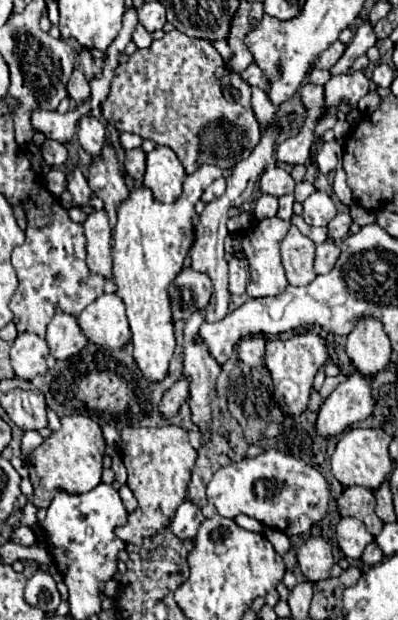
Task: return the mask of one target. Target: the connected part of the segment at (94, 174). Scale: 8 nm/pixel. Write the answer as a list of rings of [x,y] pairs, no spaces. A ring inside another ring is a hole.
[[[107,145],[101,157],[93,157],[87,181],[89,181],[91,191],[99,199],[103,199],[105,211],[109,215],[109,225],[111,229],[115,229],[117,207],[119,203],[123,203],[123,199],[127,199],[129,189],[125,185],[125,177],[121,173],[121,165],[113,147]]]

